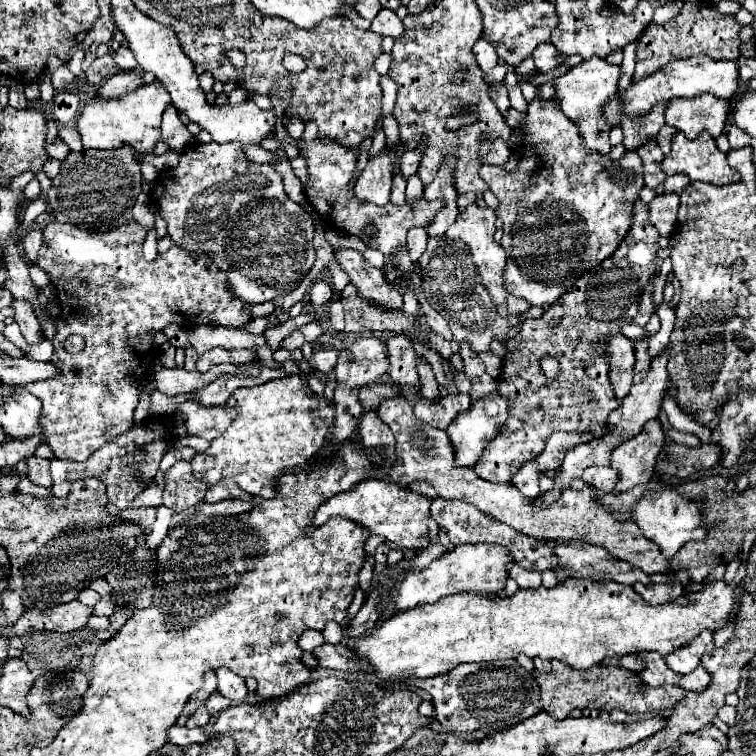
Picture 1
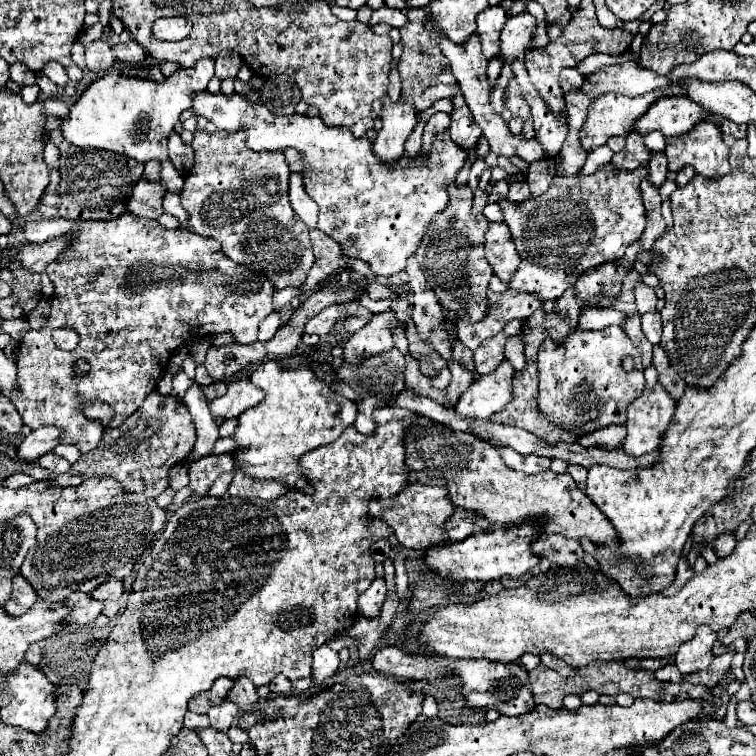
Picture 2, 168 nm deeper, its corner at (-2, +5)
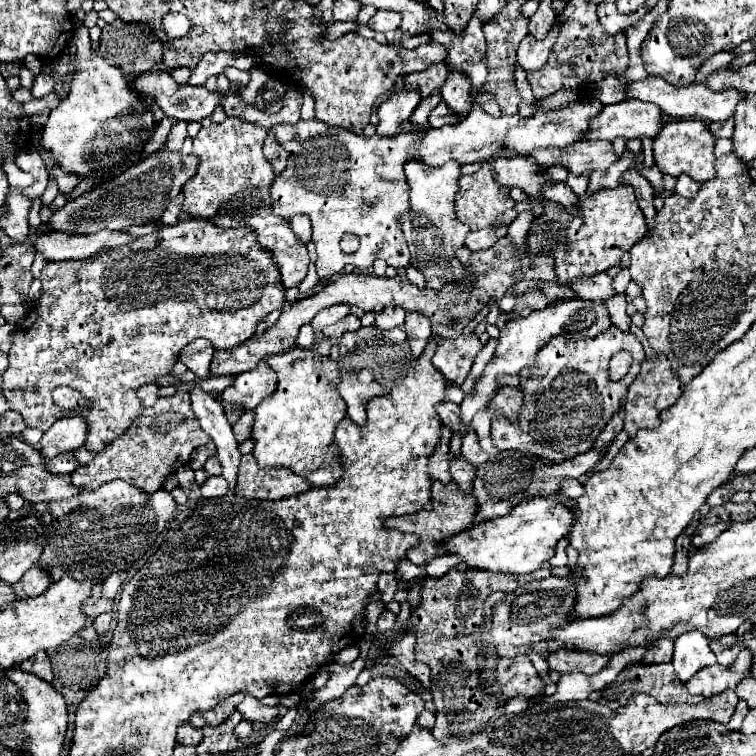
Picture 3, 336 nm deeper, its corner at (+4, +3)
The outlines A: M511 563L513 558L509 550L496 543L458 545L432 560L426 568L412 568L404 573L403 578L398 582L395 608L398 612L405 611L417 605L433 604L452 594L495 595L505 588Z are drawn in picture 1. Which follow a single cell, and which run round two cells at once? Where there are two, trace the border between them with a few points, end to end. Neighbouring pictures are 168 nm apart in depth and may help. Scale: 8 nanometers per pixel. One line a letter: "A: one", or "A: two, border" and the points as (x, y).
A: one

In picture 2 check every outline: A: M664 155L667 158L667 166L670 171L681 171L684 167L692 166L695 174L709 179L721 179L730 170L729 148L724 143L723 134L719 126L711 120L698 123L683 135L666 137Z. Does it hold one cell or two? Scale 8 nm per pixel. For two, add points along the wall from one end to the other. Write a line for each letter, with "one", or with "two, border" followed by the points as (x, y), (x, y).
A: one

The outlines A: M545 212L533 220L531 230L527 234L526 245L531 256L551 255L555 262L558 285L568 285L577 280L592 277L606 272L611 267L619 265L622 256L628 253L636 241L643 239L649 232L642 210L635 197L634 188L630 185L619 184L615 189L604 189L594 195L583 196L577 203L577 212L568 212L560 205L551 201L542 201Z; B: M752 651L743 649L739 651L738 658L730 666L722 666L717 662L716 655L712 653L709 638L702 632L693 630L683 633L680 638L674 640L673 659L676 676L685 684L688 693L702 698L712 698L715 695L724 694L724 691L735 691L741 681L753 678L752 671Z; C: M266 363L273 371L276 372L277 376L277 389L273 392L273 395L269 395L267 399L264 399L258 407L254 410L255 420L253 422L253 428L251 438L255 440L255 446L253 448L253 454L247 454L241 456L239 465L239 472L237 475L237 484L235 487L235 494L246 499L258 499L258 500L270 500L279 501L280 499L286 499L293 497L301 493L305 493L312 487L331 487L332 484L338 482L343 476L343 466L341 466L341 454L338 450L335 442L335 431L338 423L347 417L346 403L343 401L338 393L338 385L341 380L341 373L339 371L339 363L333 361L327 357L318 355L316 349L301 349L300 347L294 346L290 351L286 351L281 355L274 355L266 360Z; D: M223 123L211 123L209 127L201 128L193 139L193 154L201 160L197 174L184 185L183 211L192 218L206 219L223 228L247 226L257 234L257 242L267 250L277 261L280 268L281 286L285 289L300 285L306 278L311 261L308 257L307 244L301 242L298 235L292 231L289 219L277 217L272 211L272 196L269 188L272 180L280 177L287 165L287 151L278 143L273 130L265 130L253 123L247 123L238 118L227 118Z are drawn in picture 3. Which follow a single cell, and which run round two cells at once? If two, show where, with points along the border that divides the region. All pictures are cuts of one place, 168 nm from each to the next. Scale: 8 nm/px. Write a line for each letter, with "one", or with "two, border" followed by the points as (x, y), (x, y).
A: one
B: two, border (716, 661), (714, 664), (704, 666), (685, 684)
C: two, border (253, 453), (253, 457), (261, 466), (288, 466), (304, 476), (313, 486)
D: two, border (267, 130), (262, 144), (262, 153), (271, 164), (276, 176)

